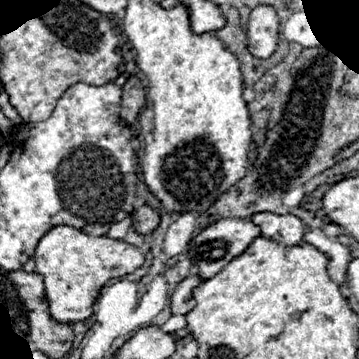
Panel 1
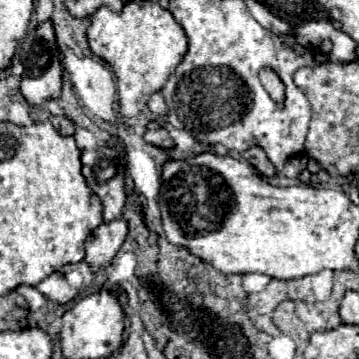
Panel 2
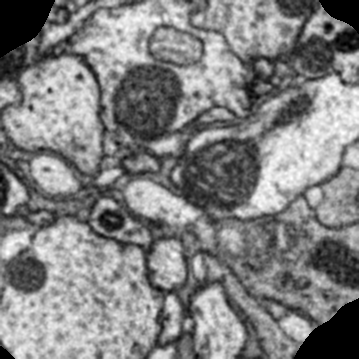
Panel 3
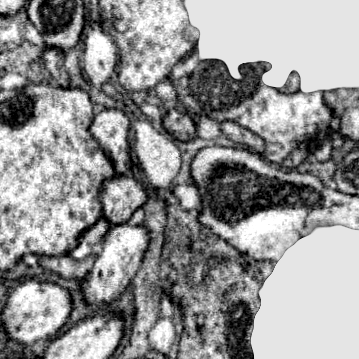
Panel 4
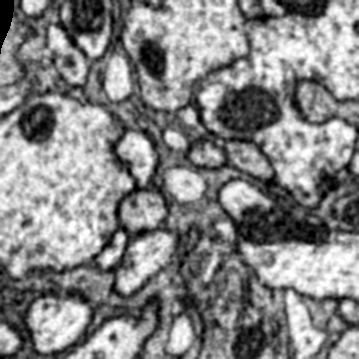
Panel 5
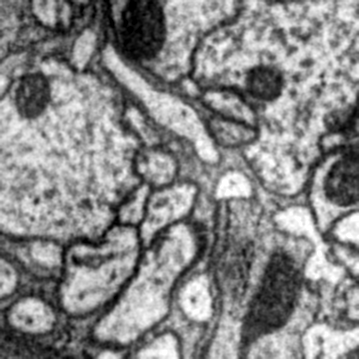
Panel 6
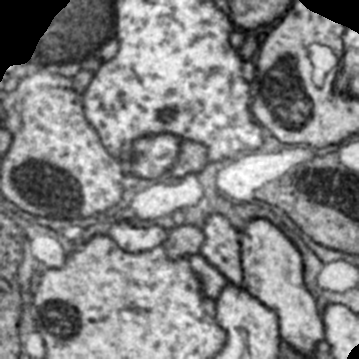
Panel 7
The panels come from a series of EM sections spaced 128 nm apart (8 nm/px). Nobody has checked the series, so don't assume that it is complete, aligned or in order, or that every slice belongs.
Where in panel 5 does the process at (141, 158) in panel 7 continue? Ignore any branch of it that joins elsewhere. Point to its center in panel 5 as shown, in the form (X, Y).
(244, 155)

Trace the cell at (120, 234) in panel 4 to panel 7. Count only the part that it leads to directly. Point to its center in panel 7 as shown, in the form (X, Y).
(221, 249)

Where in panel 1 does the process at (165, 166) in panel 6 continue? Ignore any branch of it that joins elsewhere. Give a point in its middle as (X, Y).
(289, 229)

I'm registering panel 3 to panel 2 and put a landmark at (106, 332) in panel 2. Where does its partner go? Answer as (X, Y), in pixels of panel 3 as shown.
(233, 341)

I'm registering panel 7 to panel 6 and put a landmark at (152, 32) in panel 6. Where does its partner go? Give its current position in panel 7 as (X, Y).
(68, 187)

